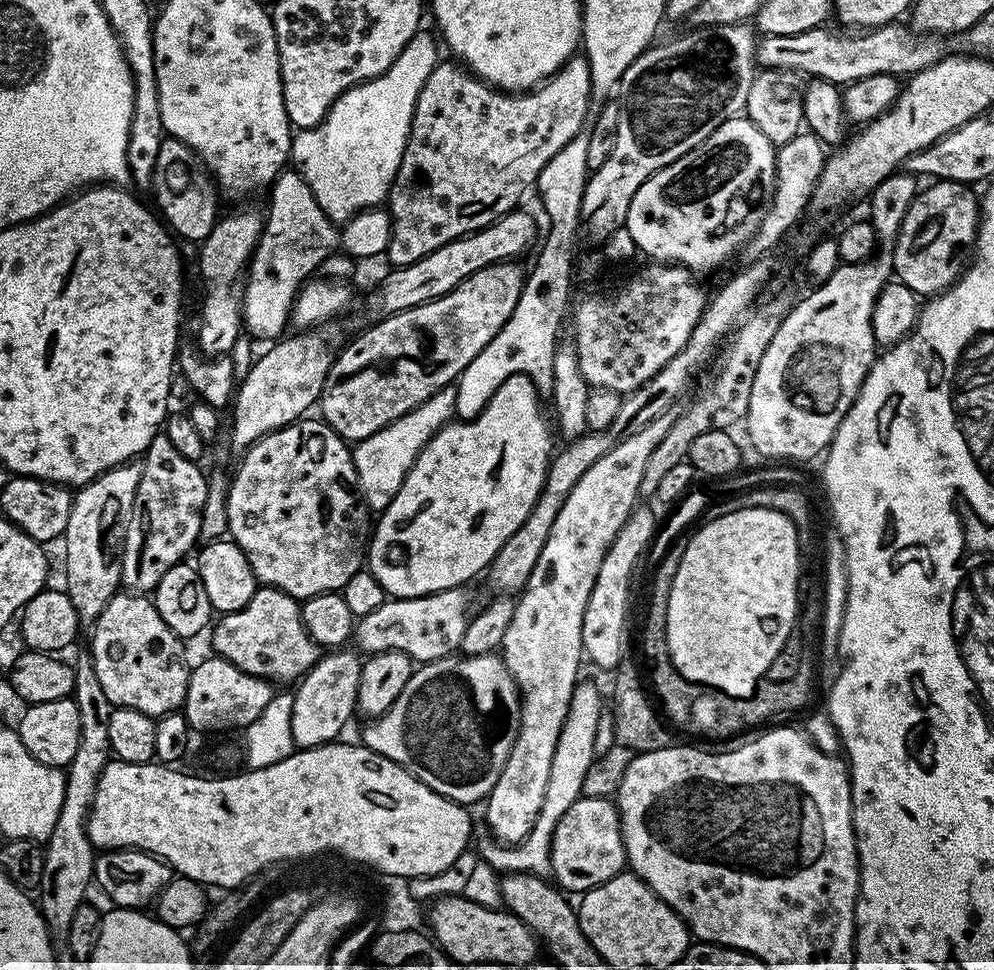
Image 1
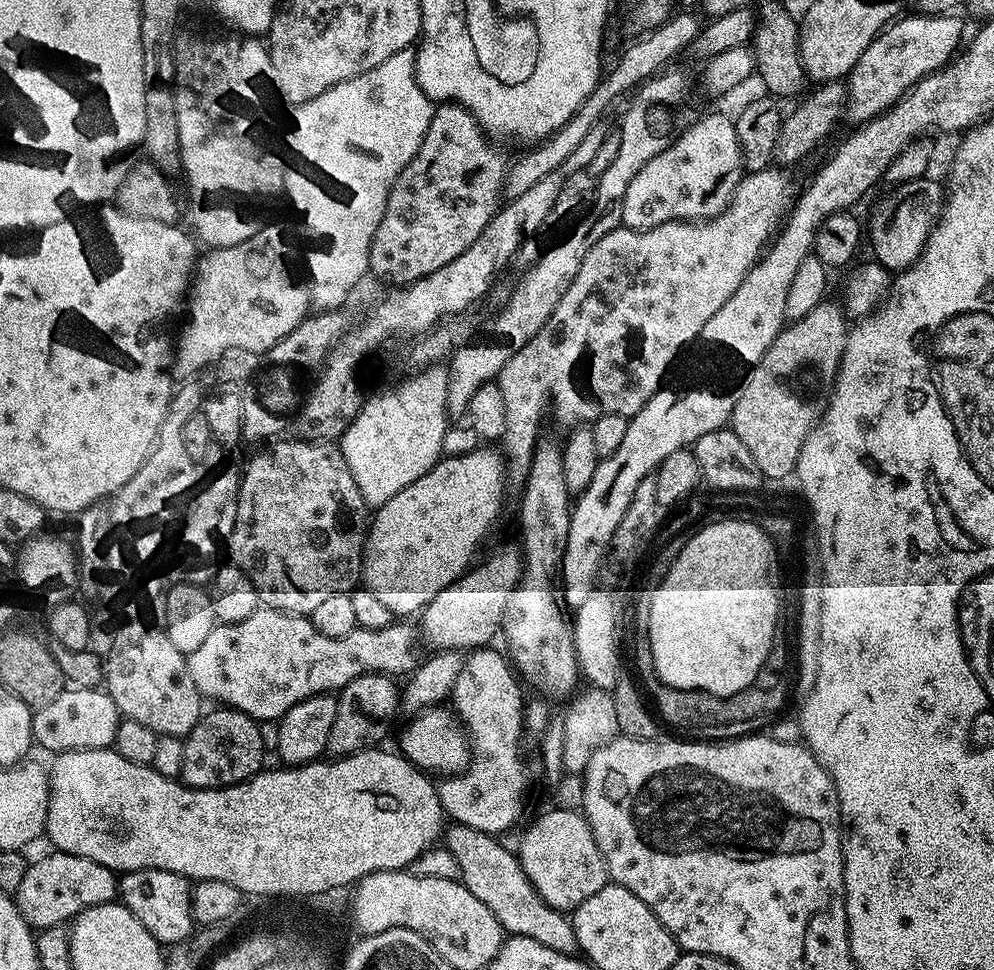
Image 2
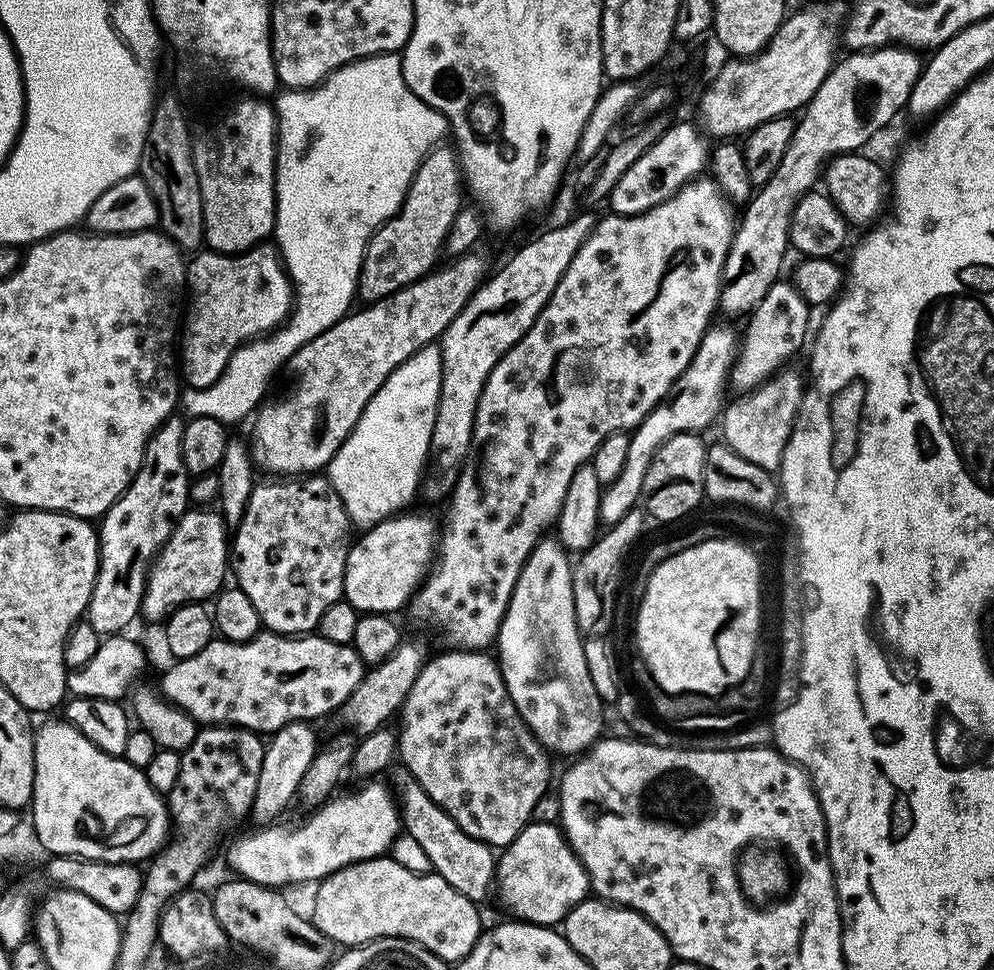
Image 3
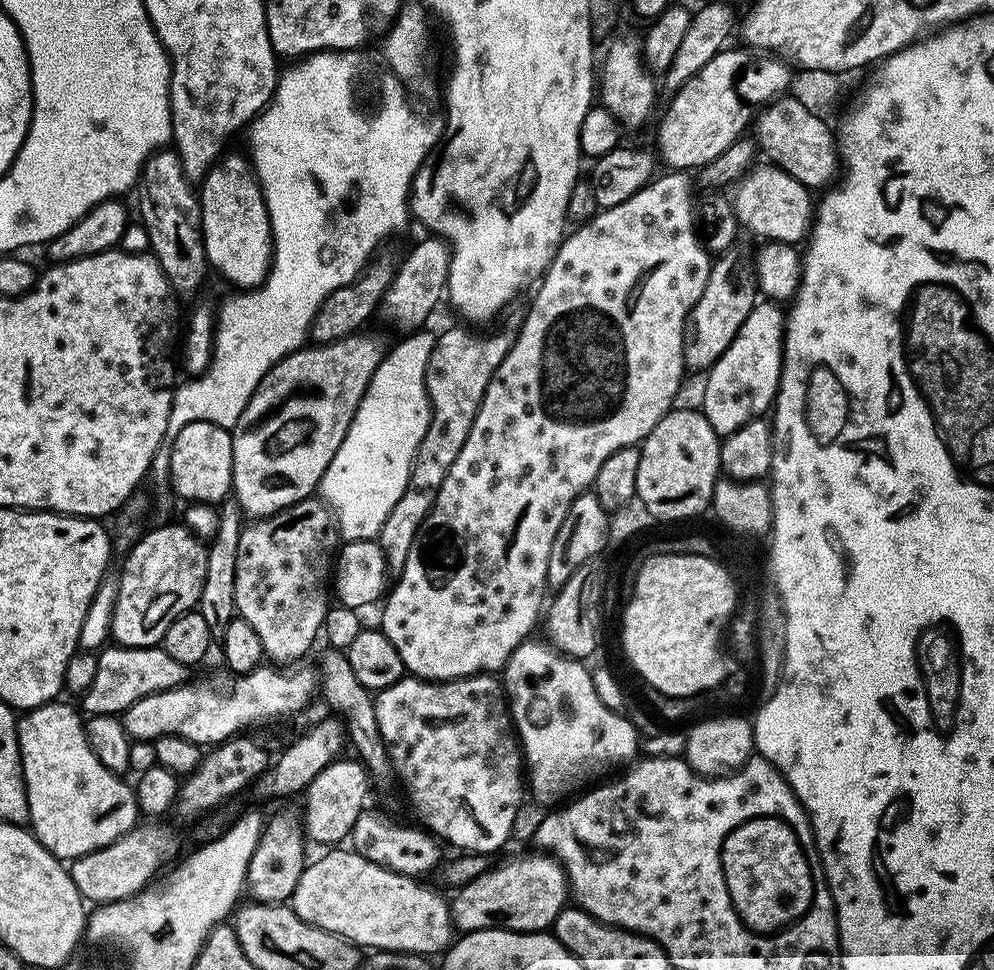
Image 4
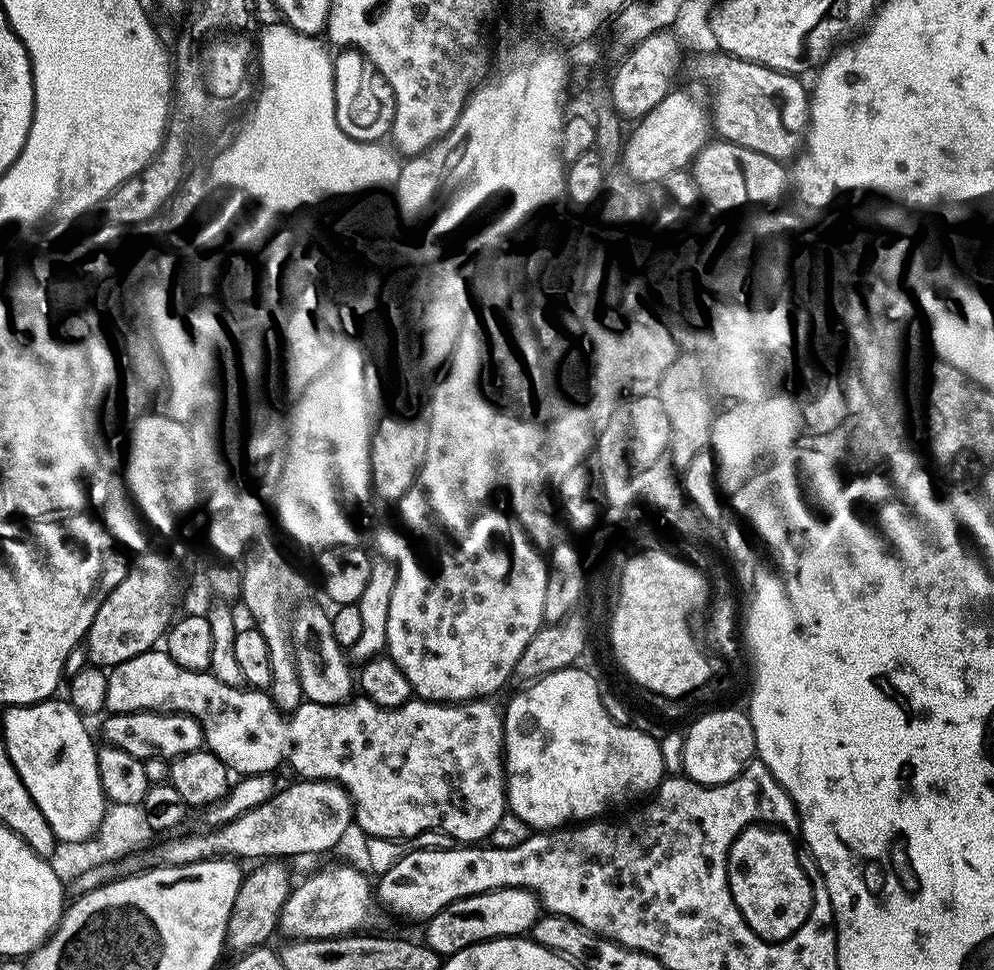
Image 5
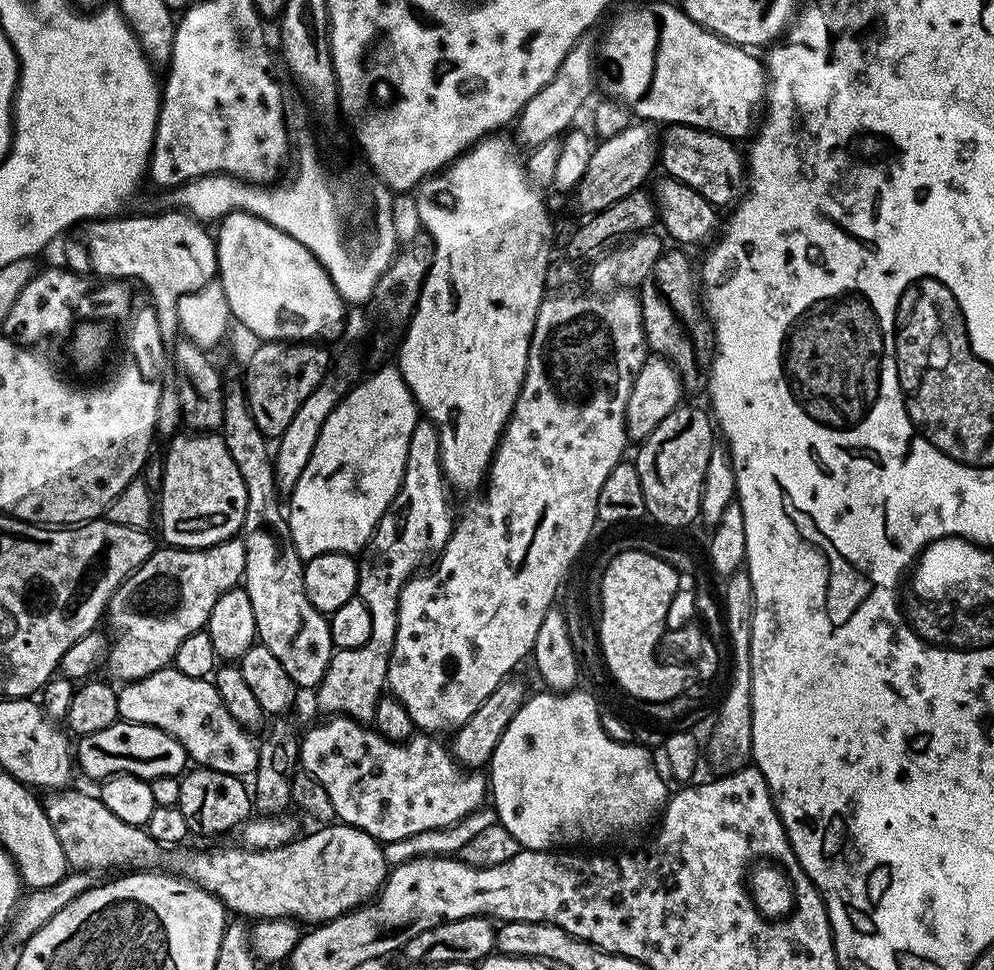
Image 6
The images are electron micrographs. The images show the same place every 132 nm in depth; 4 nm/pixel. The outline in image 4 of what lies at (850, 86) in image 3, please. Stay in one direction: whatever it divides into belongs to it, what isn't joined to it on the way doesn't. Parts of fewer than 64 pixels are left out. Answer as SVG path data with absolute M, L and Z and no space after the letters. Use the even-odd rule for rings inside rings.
M733 246L719 253L712 260L710 278L702 298L693 306L688 316L686 339L684 341L684 363L689 369L707 370L713 362L730 346L734 334L746 322L750 310L758 303L758 277L754 263L754 252L750 247Z

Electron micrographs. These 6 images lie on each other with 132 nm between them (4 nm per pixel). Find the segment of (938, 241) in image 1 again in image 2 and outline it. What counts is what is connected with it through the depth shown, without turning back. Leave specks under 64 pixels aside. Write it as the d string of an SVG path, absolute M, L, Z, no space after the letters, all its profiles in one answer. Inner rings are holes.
M921 178L902 182L889 187L888 193L876 204L868 224L866 220L866 236L872 239L872 252L875 263L883 268L899 274L905 268L911 268L912 263L922 254L928 236L936 227L940 213L944 211L946 192L936 180Z

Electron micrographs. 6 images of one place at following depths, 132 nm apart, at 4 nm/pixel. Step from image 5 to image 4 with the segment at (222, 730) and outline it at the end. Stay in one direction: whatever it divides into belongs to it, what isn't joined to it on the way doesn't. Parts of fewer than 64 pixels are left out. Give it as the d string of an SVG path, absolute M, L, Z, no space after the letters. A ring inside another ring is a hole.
M108 646L98 655L98 670L94 682L82 694L83 711L88 716L115 716L124 713L138 698L165 692L187 684L190 679L189 665L170 658L162 646L155 648L122 648ZM405 674L401 680L394 682L394 686L383 688L382 691L375 693L374 699L378 730L382 734L384 744L388 747L392 764L396 768L396 775L402 785L402 792L404 788L417 818L421 820L419 823L441 841L449 840L454 847L460 848L456 850L463 850L468 854L493 854L492 852L498 851L504 843L509 843L512 840L514 814L518 814L518 806L526 800L526 765L503 683L492 674L467 676L464 680L420 680L416 676Z

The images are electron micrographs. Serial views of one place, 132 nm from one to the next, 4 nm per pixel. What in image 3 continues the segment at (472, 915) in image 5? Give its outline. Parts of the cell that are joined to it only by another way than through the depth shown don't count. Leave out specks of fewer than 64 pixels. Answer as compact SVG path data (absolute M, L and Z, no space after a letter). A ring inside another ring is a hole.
M530 822L499 853L496 861L495 891L500 891L500 900L512 911L515 919L525 924L559 925L568 916L575 904L581 904L589 895L588 875L582 862L576 857L576 851L570 847L563 831L556 824L538 824Z

